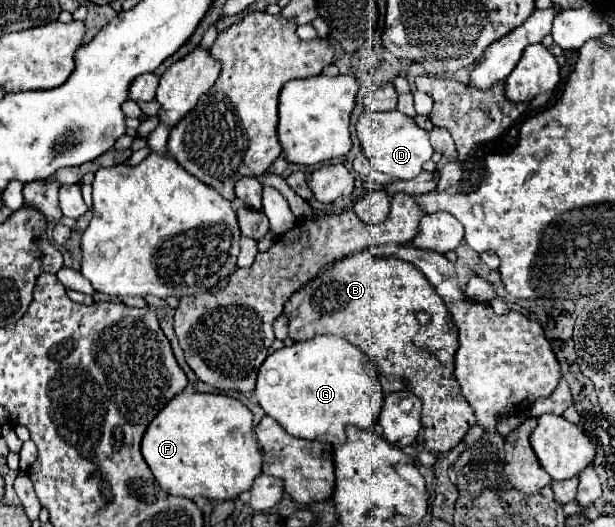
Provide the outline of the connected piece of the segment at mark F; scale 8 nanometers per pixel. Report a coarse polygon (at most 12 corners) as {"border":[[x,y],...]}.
{"border":[[178,393],[142,455],[170,495],[236,499],[262,469],[252,413]]}

